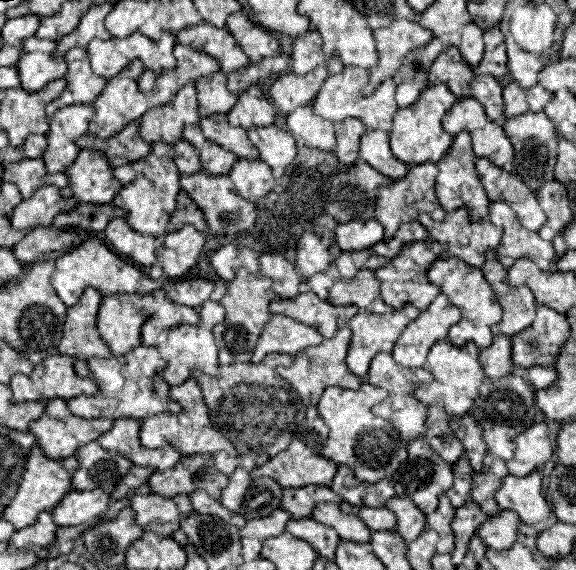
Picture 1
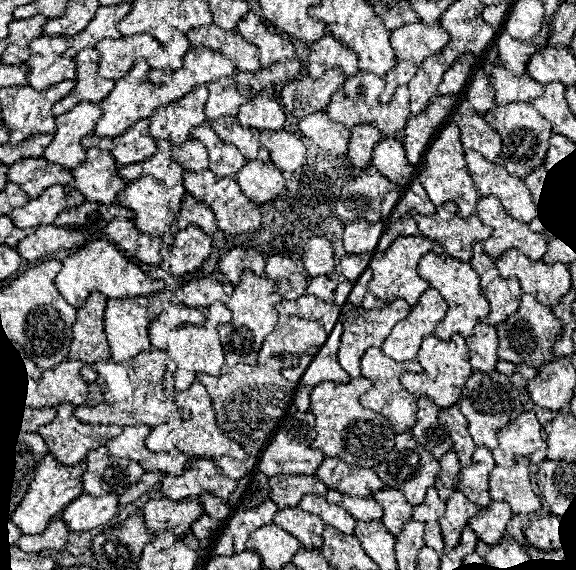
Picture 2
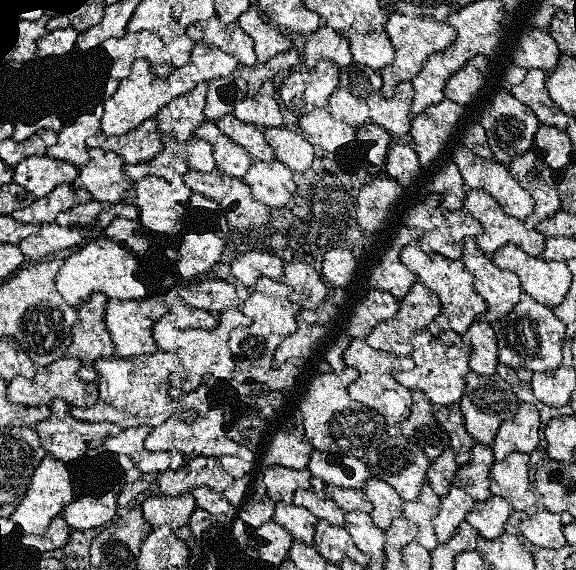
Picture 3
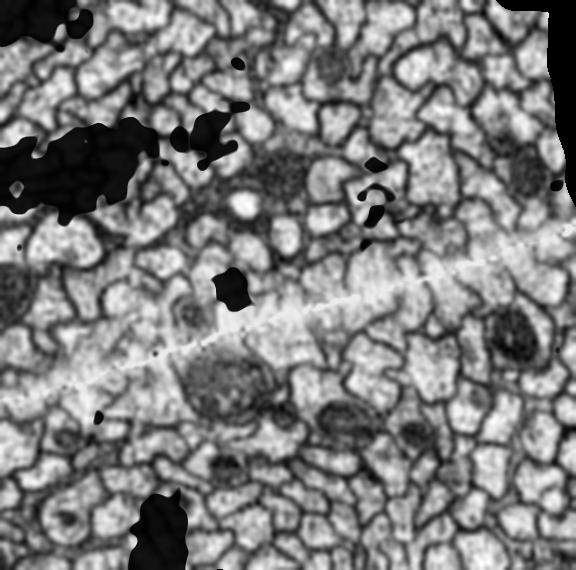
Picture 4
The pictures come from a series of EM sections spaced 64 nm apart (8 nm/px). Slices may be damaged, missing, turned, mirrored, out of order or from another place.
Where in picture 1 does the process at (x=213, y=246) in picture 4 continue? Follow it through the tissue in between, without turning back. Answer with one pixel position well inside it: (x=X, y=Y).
(x=248, y=301)

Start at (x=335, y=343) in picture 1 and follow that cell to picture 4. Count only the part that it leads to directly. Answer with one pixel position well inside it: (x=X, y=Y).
(x=284, y=342)

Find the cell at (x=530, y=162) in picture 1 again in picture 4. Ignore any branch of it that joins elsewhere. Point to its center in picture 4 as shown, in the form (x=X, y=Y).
(x=508, y=126)

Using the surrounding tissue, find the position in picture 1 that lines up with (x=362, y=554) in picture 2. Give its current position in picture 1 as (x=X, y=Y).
(x=374, y=561)

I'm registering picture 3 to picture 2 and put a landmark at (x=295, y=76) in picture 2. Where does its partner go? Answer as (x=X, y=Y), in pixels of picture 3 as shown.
(x=290, y=73)

